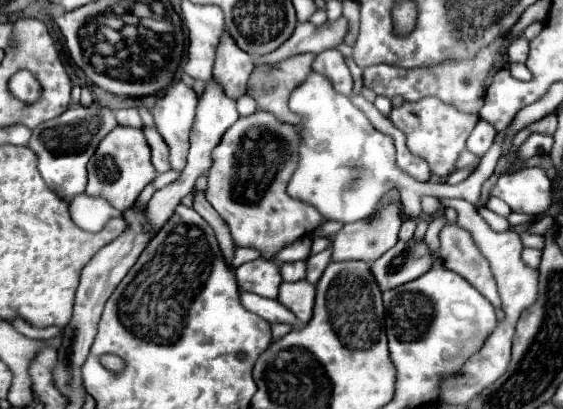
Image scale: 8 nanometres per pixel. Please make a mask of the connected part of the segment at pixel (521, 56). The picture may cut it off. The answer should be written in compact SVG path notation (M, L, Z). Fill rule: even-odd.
M517 37L517 39L509 45L507 55L509 55L509 63L525 63L525 61L527 61L527 55L529 55L529 41Z

